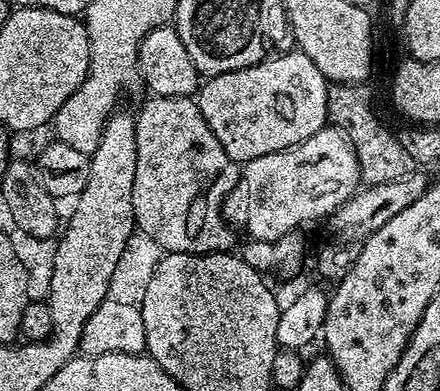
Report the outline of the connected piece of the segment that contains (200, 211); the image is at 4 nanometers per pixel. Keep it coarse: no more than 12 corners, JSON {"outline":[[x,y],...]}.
{"outline":[[192,97],[136,118],[136,229],[227,253],[240,180]]}

